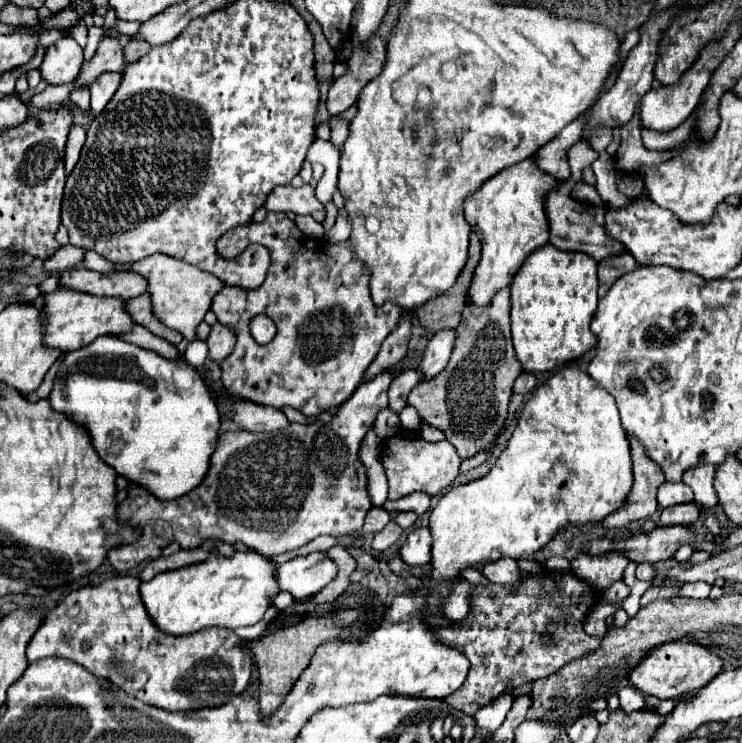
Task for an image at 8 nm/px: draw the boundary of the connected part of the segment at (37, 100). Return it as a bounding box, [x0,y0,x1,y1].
[29,83,75,109]

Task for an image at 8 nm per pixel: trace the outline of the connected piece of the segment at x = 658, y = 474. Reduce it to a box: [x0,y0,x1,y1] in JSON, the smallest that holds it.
[601,437,664,529]

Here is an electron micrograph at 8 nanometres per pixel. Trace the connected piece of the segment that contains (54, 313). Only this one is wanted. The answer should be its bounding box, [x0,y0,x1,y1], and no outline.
[44,289,134,351]

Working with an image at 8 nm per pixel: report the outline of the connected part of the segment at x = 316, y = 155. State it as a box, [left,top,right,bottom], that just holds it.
[306,139,342,187]

